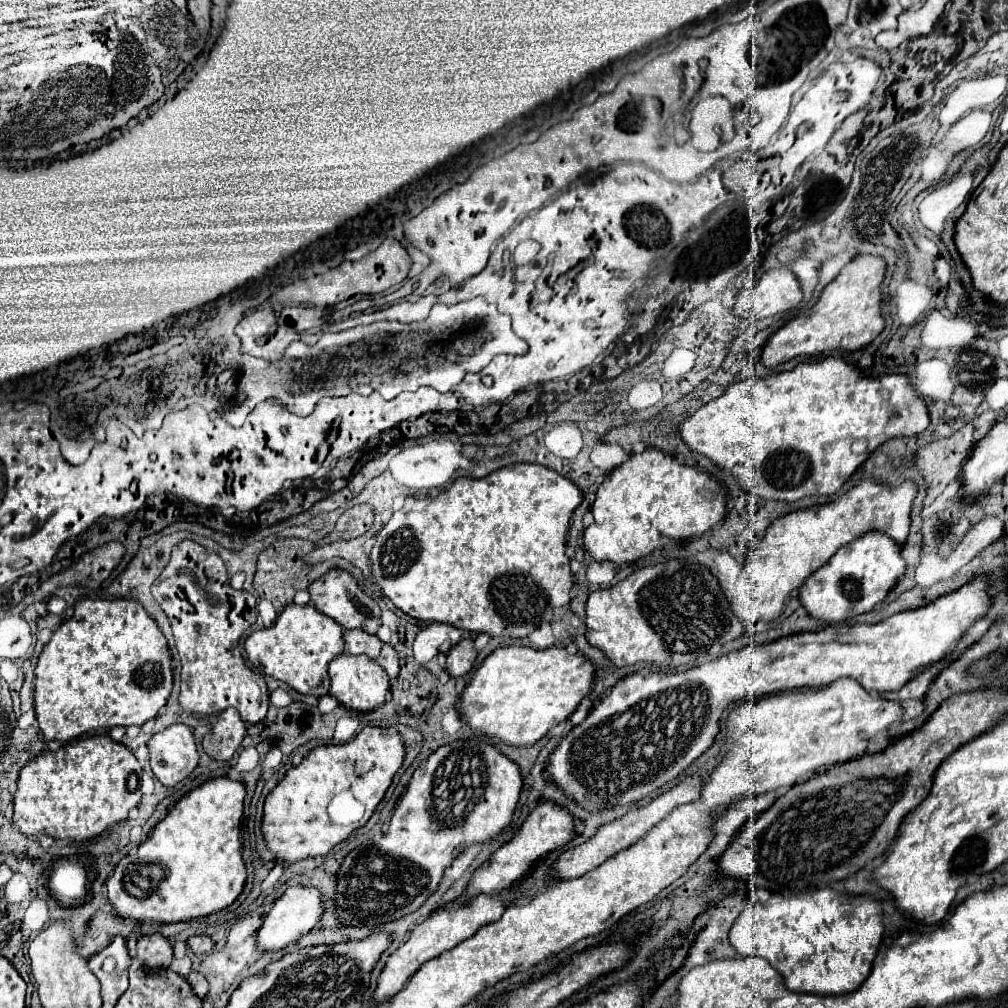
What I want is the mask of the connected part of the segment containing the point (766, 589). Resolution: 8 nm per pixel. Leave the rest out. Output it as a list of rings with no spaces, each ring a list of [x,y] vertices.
[[[865,479],[831,503],[805,511],[793,511],[775,519],[767,527],[765,537],[747,553],[747,561],[735,583],[735,611],[743,623],[753,625],[757,619],[771,623],[781,617],[791,593],[799,591],[805,579],[827,563],[839,547],[851,543],[865,531],[879,529],[891,535],[897,543],[905,543],[911,527],[911,507],[915,497],[917,485],[913,479],[907,479],[901,485]]]

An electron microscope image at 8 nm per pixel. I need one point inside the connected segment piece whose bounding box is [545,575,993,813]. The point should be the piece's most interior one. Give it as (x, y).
(650, 728)

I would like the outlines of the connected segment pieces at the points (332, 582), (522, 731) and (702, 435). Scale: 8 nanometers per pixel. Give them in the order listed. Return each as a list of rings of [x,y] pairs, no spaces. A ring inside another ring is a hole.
[[[333,569],[333,571],[325,573],[323,577],[319,577],[317,581],[313,581],[309,585],[309,595],[311,595],[311,605],[319,613],[335,619],[343,629],[361,629],[361,631],[365,631],[369,635],[375,635],[375,631],[381,625],[379,605],[361,591],[357,581],[347,571]]]
[[[521,645],[501,647],[495,649],[491,655],[485,657],[481,667],[471,677],[469,685],[461,693],[461,699],[457,701],[457,711],[465,719],[465,725],[473,731],[481,731],[483,735],[491,739],[499,739],[505,745],[513,747],[529,747],[541,737],[547,735],[551,727],[565,721],[579,701],[589,695],[593,685],[593,665],[581,655],[567,655],[563,647],[549,647],[549,649],[531,649]]]
[[[841,355],[819,363],[799,363],[791,371],[767,379],[733,383],[719,399],[697,409],[679,427],[681,441],[695,453],[711,459],[719,469],[737,477],[743,491],[763,499],[795,503],[803,497],[829,497],[853,475],[875,447],[893,437],[911,437],[927,429],[929,415],[923,399],[913,391],[905,375],[866,376]]]

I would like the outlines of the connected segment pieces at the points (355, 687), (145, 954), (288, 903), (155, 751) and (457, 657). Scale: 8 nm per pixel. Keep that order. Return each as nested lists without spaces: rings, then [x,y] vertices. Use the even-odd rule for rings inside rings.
[[[339,655],[329,663],[329,679],[331,679],[331,691],[339,705],[343,705],[347,711],[373,711],[379,705],[385,703],[387,691],[389,691],[389,677],[385,671],[381,671],[379,663],[369,657],[353,657],[353,655]]]
[[[159,933],[147,935],[137,941],[137,957],[135,959],[139,959],[151,971],[169,969],[169,965],[173,961],[173,947]]]
[[[289,887],[269,909],[269,913],[263,915],[261,927],[255,933],[255,945],[259,953],[267,951],[279,951],[287,947],[289,943],[295,943],[299,937],[307,935],[315,923],[319,921],[319,915],[323,911],[321,893],[315,887]]]
[[[171,725],[155,733],[149,743],[151,769],[165,787],[175,787],[199,763],[197,743],[187,725]]]
[[[461,639],[449,653],[447,653],[447,673],[453,679],[467,675],[473,669],[477,651],[473,649],[473,639]]]

